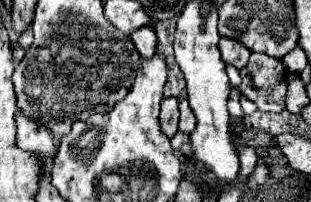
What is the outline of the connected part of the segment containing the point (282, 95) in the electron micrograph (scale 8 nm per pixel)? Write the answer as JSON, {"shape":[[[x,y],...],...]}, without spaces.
{"shape":[[[252,53],[248,63],[240,69],[242,85],[240,91],[256,103],[258,111],[282,113],[288,89],[288,75],[282,59],[266,53]]]}

